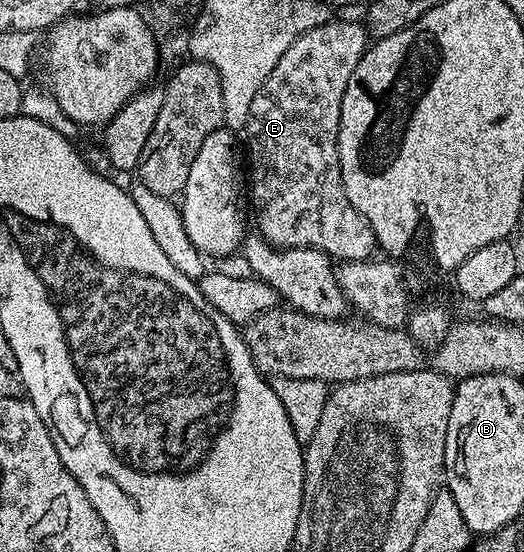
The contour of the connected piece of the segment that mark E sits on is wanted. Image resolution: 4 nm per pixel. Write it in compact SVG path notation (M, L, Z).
M331 20L303 32L303 36L279 56L279 64L271 68L271 76L267 76L259 92L255 92L243 131L243 138L249 141L247 158L253 161L253 179L247 182L247 198L253 201L251 214L257 217L256 233L270 246L282 250L310 246L341 262L368 262L379 250L371 224L367 224L367 220L355 212L355 204L347 200L339 168L339 112L343 108L343 92L347 80L351 80L351 72L355 72L355 64L359 64L371 45L368 29L357 22Z

